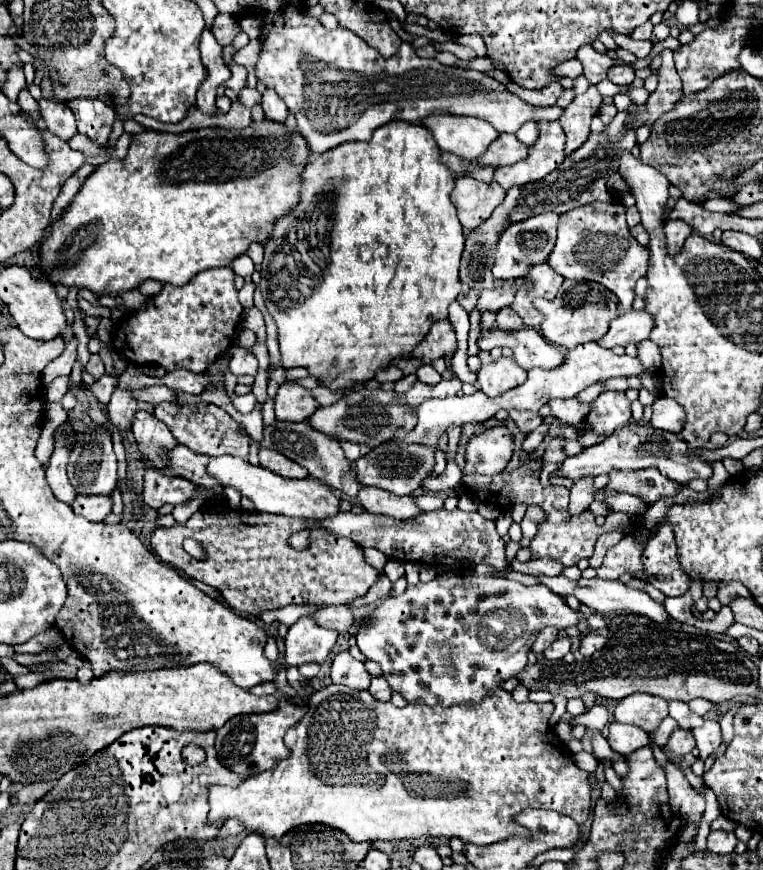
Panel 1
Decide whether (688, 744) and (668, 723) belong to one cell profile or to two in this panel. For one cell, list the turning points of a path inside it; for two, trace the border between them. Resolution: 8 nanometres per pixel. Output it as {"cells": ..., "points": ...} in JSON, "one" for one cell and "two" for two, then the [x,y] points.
{"cells":"two","points":[[663,750],[666,748],[666,745],[670,740],[671,734],[679,726]]}

